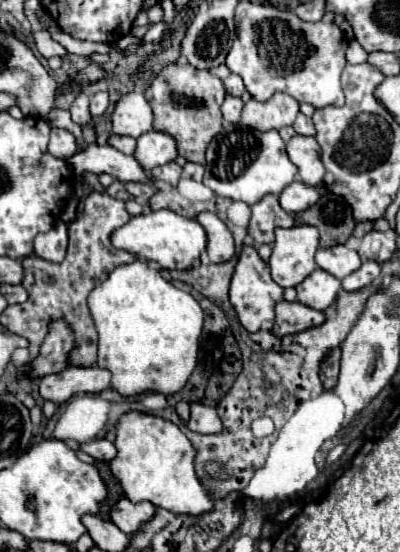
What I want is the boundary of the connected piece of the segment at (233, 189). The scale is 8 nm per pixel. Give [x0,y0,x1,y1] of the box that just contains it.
[204,123,296,205]

